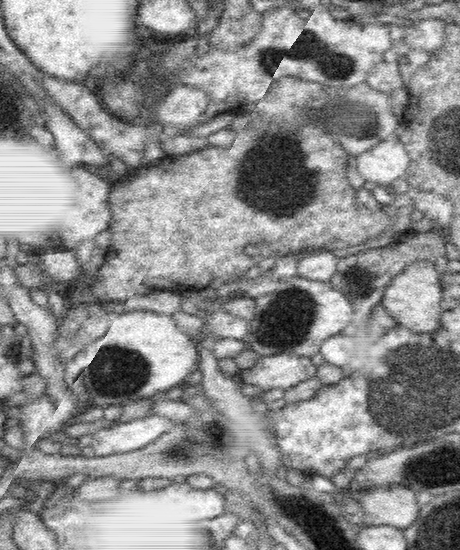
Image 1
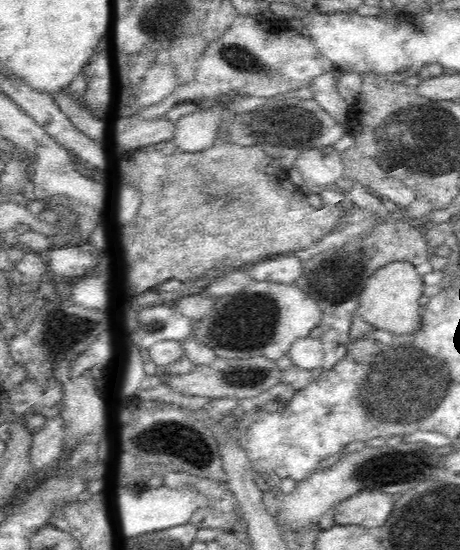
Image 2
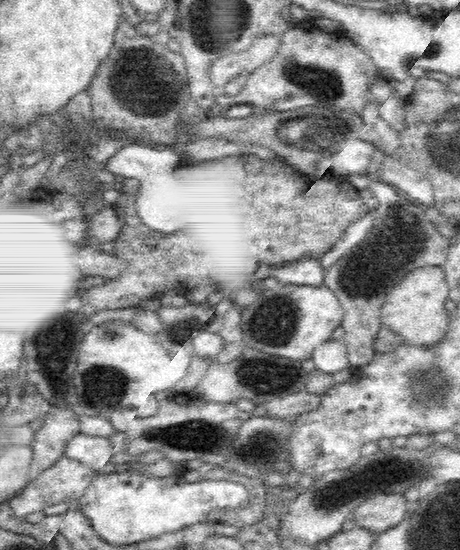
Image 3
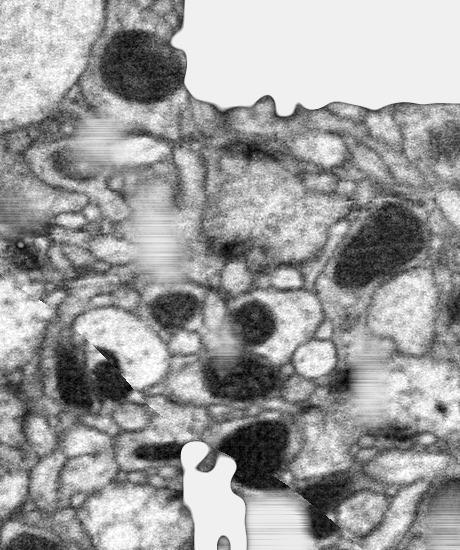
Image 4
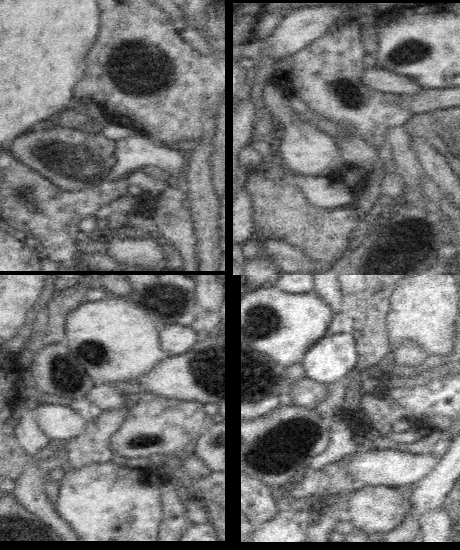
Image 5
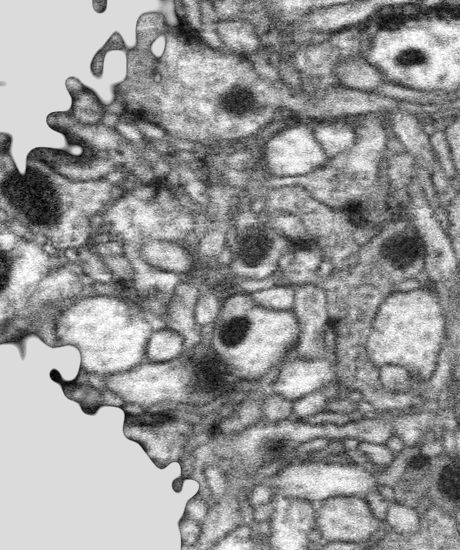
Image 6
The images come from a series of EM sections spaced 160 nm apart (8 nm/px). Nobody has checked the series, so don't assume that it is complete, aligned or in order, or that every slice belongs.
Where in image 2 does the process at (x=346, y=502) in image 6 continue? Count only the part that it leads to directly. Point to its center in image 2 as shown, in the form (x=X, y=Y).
(x=368, y=510)

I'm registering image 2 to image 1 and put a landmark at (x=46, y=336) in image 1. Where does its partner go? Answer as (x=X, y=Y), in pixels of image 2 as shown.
(x=39, y=335)

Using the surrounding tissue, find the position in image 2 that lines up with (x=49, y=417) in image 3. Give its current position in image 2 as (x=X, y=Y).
(x=67, y=408)

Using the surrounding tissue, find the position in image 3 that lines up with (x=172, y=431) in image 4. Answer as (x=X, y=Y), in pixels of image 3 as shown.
(x=169, y=416)

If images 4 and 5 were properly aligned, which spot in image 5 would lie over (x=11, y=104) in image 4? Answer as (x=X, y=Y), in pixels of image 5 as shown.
(x=13, y=106)

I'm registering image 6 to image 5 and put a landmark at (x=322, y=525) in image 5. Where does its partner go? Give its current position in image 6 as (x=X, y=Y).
(x=293, y=536)

